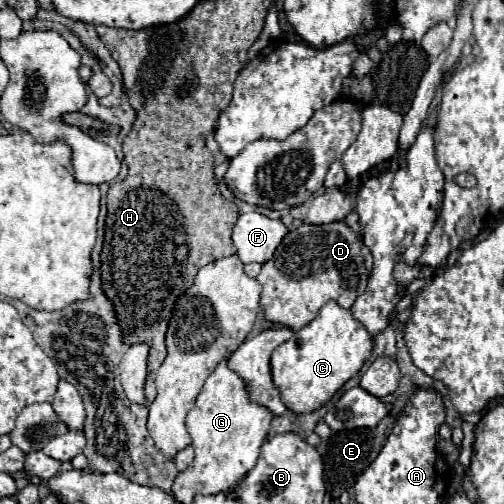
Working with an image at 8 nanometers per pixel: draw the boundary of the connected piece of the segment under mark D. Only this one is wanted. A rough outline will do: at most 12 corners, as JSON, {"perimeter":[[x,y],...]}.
{"perimeter":[[344,221],[304,223],[256,279],[266,319],[298,331],[352,307],[368,273]]}

